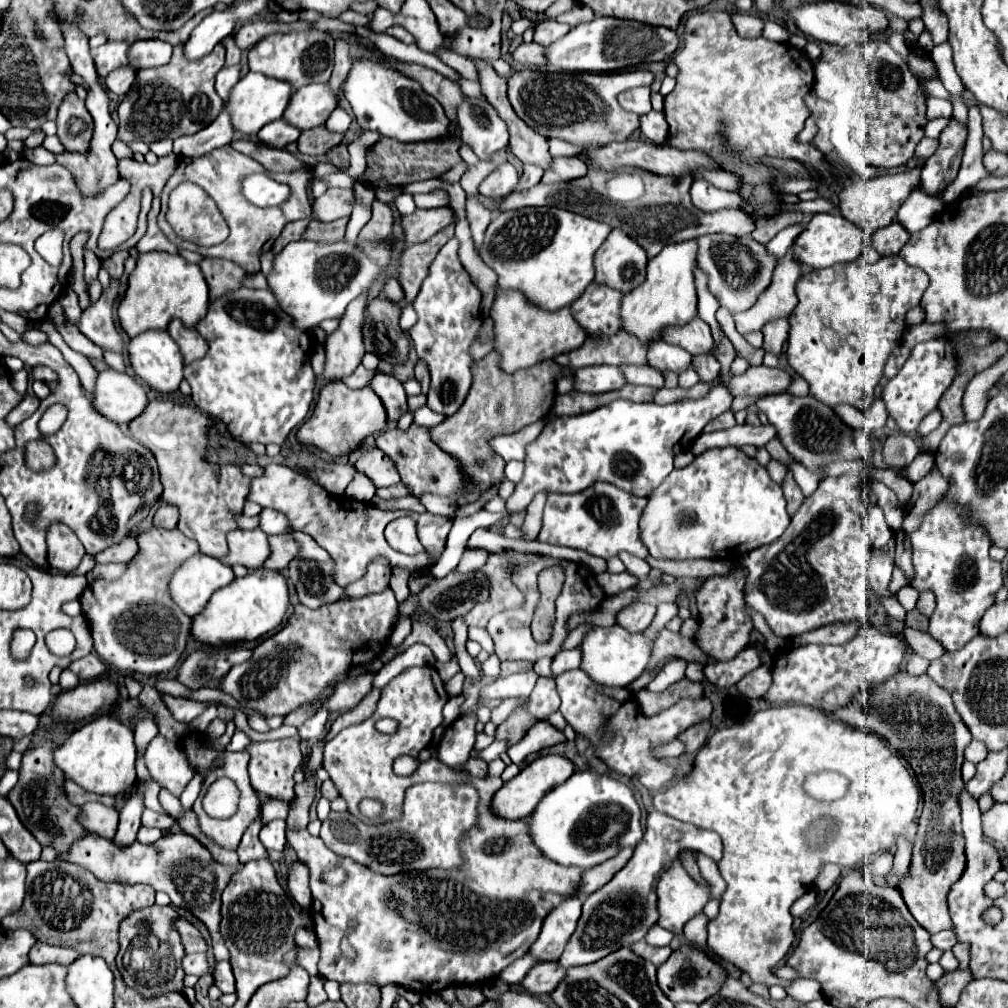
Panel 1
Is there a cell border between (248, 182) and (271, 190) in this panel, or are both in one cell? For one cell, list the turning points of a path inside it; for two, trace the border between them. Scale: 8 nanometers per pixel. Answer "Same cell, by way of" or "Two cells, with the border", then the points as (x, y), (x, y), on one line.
Same cell, by way of (260, 183)

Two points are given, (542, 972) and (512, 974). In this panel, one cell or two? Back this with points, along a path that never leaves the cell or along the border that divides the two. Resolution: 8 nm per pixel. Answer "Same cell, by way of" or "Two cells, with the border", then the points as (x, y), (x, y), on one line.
Two cells, with the border (520, 987), (521, 981), (524, 979), (524, 976), (527, 976), (527, 973), (531, 971), (532, 966), (535, 966), (537, 965), (537, 963), (540, 962)

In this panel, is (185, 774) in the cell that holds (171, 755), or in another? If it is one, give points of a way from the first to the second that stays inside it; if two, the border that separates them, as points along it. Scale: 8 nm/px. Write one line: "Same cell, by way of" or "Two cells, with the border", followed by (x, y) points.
Same cell, by way of (171, 770)

